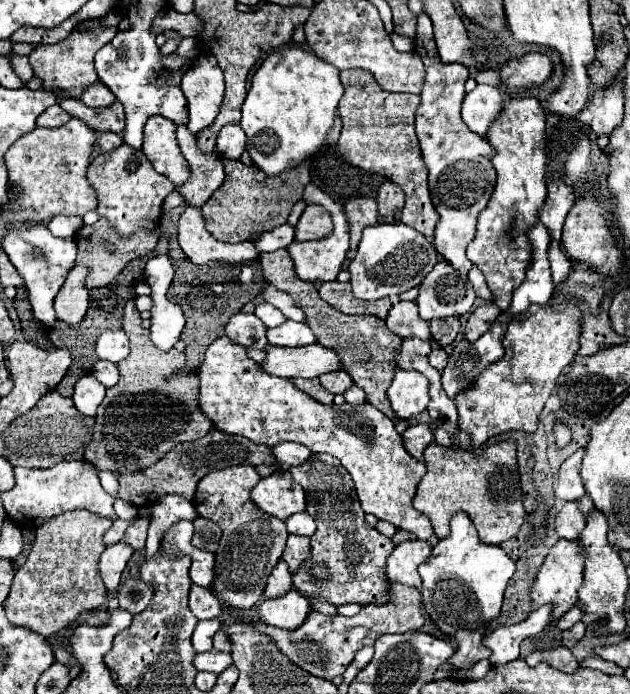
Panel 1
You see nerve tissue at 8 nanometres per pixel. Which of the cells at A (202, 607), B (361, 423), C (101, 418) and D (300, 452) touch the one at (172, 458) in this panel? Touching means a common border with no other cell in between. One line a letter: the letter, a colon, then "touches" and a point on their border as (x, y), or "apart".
A: apart
B: touches (242, 436)
C: touches (166, 453)
D: touches (275, 458)

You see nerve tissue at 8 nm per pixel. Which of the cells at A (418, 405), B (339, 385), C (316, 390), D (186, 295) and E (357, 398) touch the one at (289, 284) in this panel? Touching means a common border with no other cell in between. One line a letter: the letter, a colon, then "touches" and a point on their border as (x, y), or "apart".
A: touches (388, 396)
B: touches (348, 374)
C: apart
D: touches (261, 272)
E: touches (362, 390)

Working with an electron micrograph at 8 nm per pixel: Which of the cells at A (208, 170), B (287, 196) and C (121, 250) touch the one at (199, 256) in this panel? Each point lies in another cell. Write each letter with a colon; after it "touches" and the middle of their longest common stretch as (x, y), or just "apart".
A: touches (193, 205)
B: touches (217, 238)
C: apart

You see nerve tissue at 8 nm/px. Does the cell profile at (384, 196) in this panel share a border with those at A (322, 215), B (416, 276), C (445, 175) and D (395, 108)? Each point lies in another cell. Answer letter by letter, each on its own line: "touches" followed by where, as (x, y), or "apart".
A: apart
B: touches (389, 223)
C: apart
D: touches (403, 193)

